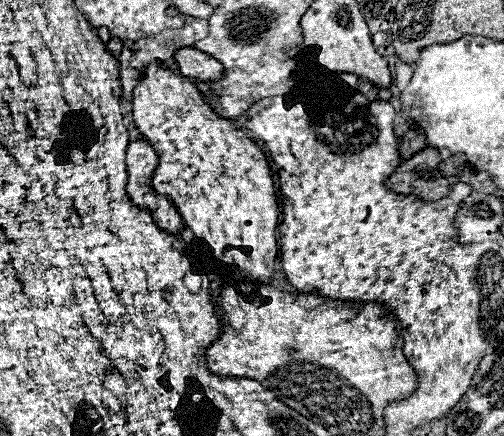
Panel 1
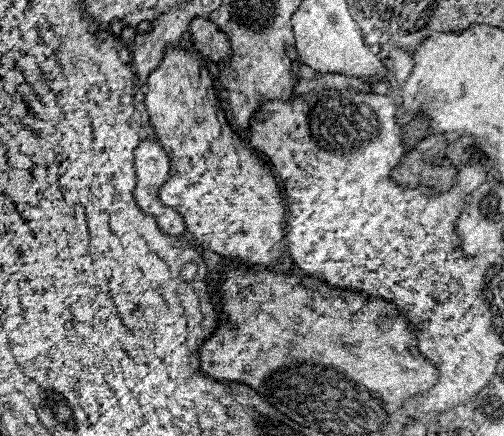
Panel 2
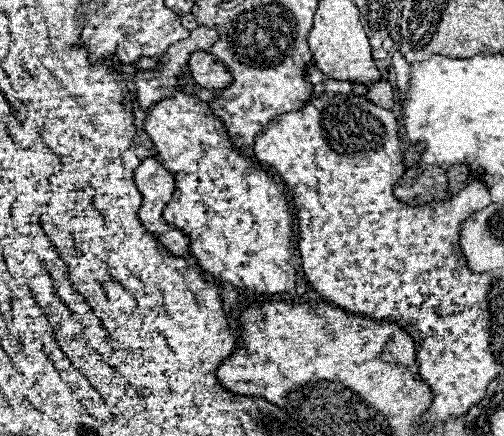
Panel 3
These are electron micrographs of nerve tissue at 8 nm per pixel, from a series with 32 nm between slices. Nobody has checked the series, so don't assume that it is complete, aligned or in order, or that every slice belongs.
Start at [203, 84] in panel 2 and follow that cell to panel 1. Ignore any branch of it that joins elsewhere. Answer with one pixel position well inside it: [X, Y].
[219, 177]

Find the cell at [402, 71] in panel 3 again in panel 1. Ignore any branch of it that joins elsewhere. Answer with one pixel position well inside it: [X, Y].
[403, 74]

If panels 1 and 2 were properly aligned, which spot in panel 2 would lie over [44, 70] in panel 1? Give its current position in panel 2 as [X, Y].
[49, 72]

